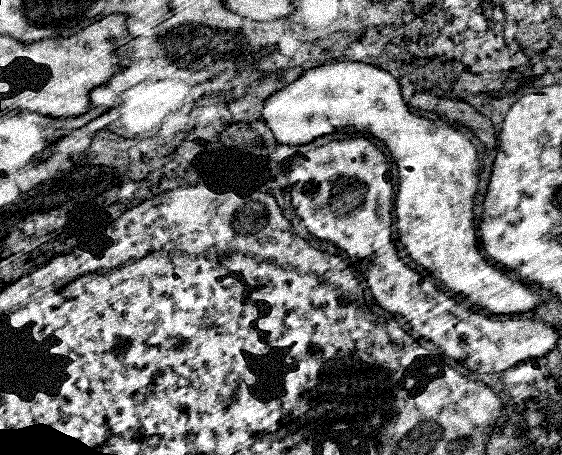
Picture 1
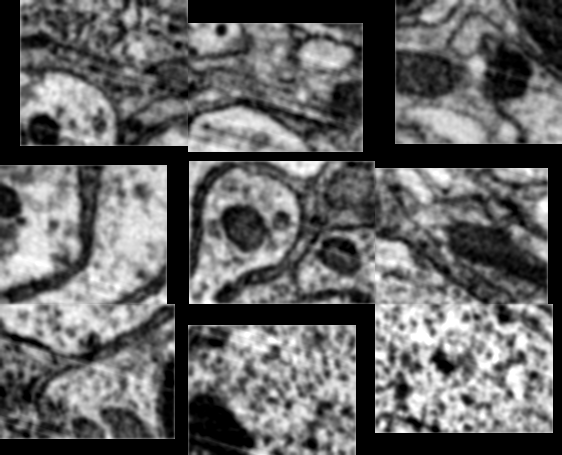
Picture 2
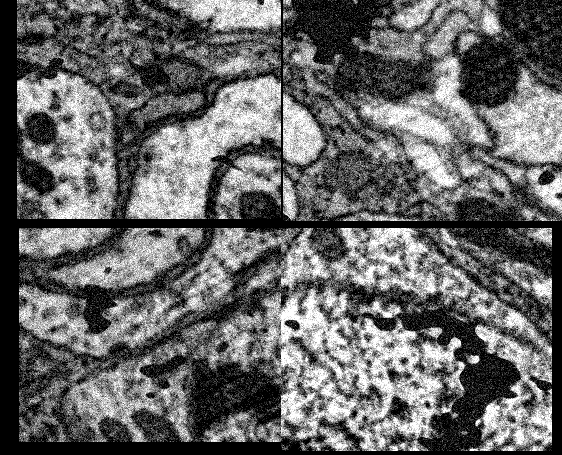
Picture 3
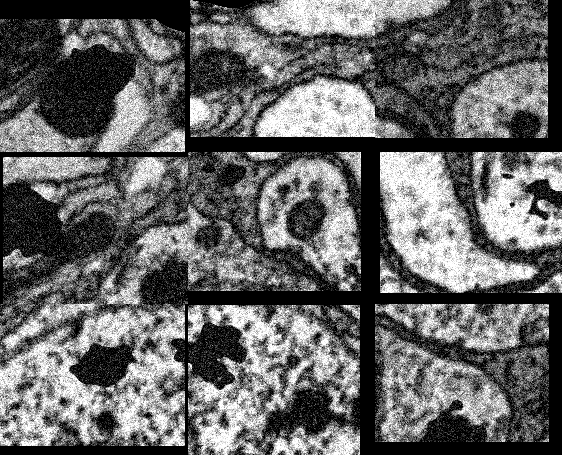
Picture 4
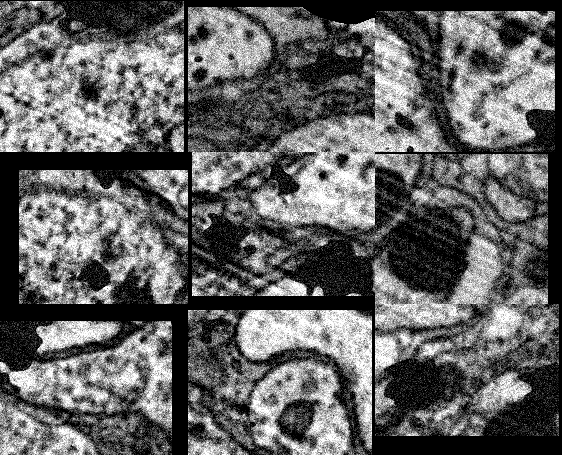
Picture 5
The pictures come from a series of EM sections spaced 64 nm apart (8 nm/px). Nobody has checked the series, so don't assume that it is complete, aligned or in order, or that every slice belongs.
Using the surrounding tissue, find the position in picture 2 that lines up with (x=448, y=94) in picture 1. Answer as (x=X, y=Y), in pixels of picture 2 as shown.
(x=175, y=95)

